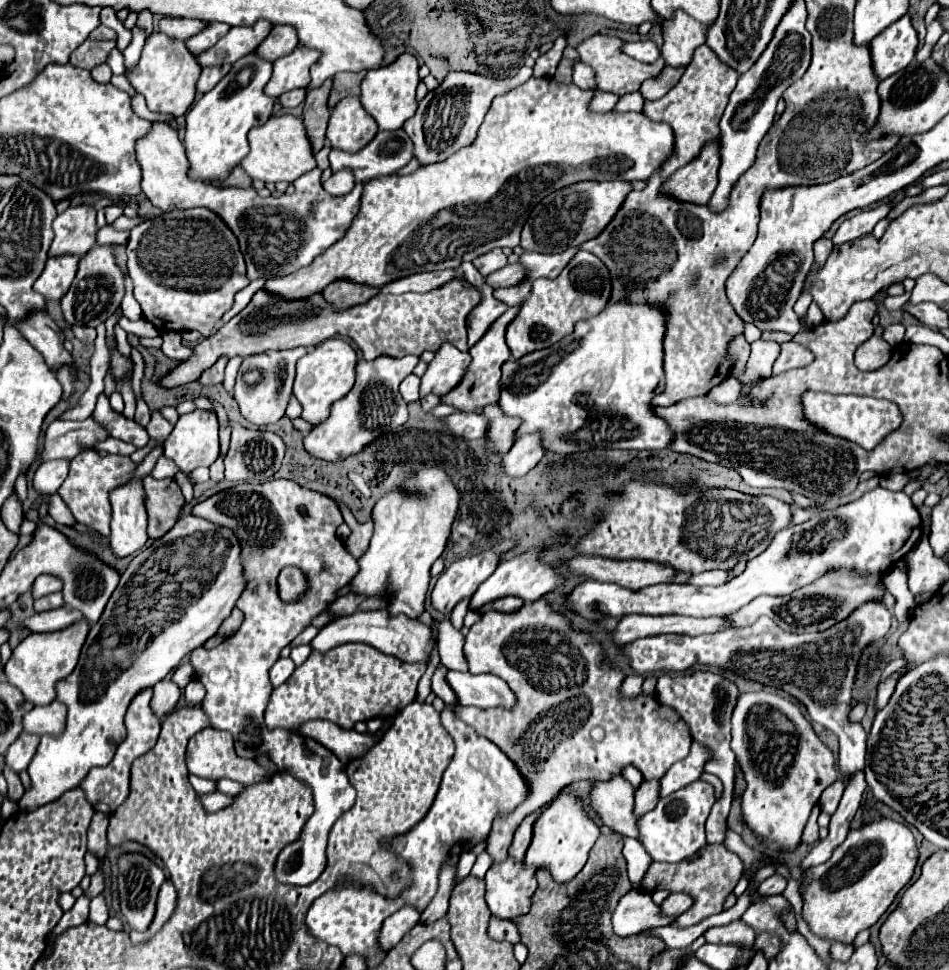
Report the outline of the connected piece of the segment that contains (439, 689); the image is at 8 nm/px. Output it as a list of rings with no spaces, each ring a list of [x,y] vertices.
[[[440,664],[440,666],[436,668],[436,674],[432,677],[431,690],[438,698],[442,698],[446,704],[454,704],[454,702],[456,702],[456,700],[454,700],[454,692],[450,692],[450,686],[446,686],[444,674],[446,674],[446,668]]]

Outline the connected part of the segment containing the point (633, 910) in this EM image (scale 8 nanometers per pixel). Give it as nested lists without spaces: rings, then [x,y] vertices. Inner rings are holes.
[[[630,890],[622,896],[612,914],[614,932],[618,936],[634,936],[652,928],[670,926],[674,920],[676,916],[664,916],[660,912],[660,906],[652,902],[650,892],[646,890]]]

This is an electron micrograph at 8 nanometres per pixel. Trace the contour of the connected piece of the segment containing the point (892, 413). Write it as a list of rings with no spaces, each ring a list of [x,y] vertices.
[[[804,392],[800,402],[806,422],[830,436],[856,442],[864,450],[874,450],[890,432],[902,424],[902,412],[894,402],[878,400],[872,396],[834,396],[826,392]]]

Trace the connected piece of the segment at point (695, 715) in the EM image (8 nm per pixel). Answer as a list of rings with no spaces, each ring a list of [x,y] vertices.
[[[694,672],[694,674],[680,674],[680,676],[662,674],[658,678],[656,694],[662,704],[676,708],[682,714],[682,718],[692,728],[694,740],[698,740],[700,744],[706,744],[712,750],[712,760],[710,760],[710,764],[706,764],[706,772],[716,774],[724,782],[724,794],[714,804],[714,808],[708,816],[706,836],[708,836],[710,844],[720,844],[724,840],[724,832],[726,832],[726,818],[728,818],[728,810],[730,810],[730,802],[732,802],[732,786],[734,786],[736,758],[730,748],[730,718],[732,718],[734,706],[740,696],[738,686],[714,672]]]

